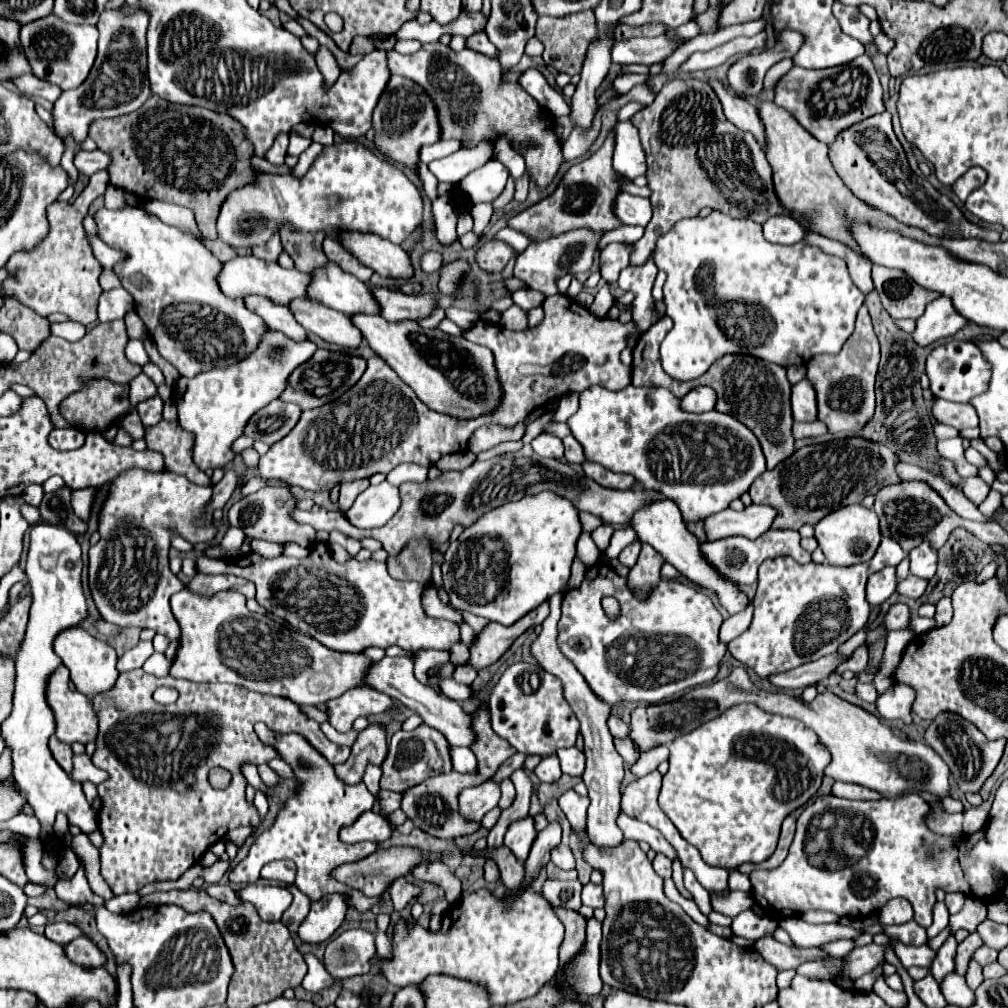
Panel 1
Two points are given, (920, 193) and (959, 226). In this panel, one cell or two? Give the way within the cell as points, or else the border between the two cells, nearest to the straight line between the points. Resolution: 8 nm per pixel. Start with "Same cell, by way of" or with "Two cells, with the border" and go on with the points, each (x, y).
Same cell, by way of (939, 212)

